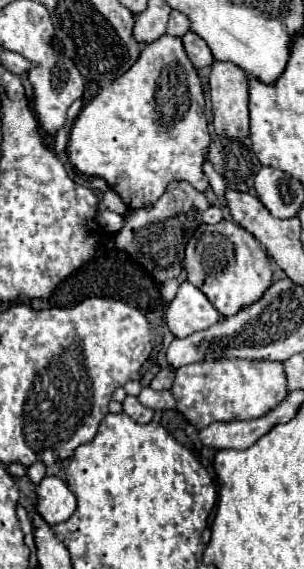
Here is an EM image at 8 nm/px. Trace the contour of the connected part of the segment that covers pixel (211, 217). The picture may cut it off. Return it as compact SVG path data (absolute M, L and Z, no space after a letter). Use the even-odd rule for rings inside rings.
M218 205L208 207L208 209L202 213L202 221L204 221L204 223L220 223L222 219L224 219L224 213L222 213L222 209L220 209Z

